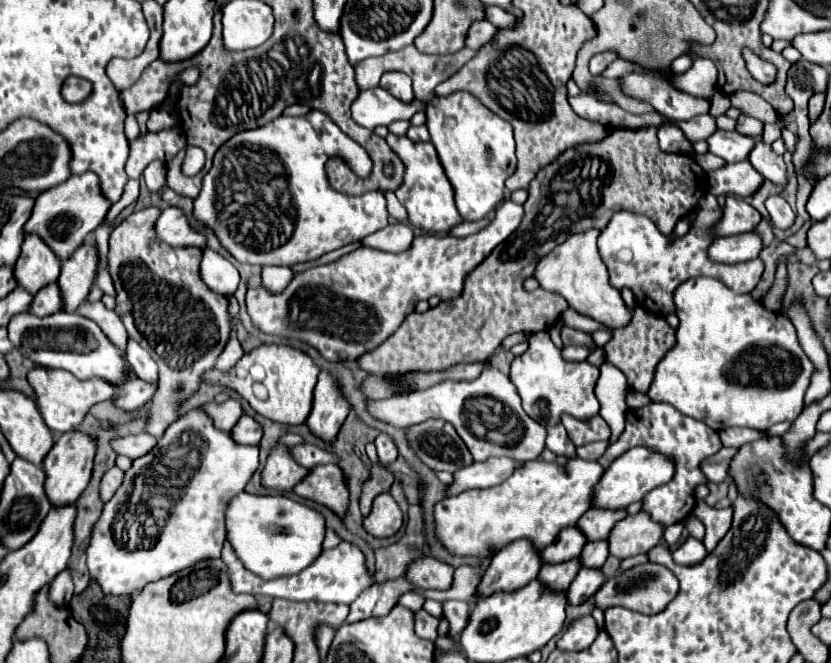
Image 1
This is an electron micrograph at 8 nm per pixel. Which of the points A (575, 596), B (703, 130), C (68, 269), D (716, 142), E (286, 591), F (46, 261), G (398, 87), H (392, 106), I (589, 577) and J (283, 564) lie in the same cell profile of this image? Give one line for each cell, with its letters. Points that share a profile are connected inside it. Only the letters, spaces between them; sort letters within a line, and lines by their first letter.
A I
B
C
D
E
F
G
H
J

